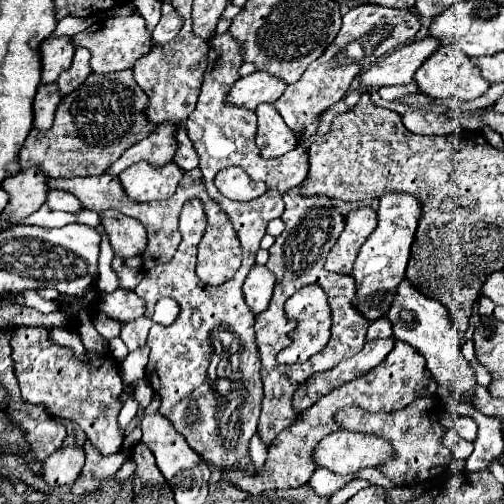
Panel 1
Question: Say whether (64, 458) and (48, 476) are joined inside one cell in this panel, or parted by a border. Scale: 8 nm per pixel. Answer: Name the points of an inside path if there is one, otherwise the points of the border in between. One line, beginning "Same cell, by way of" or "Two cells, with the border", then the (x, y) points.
Same cell, by way of (59, 469)

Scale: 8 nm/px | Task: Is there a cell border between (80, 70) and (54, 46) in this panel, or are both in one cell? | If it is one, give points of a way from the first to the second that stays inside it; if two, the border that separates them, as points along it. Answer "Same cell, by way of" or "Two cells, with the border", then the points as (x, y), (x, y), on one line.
Two cells, with the border (57, 82), (59, 75), (62, 75), (65, 71), (67, 71), (67, 69), (69, 69), (69, 67), (71, 67), (76, 53), (76, 48)

